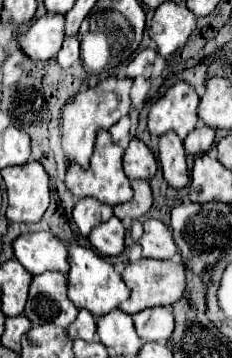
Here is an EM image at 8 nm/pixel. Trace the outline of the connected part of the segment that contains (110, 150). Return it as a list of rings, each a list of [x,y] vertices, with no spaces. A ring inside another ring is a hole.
[[[99,131],[97,135],[97,143],[95,143],[95,151],[91,155],[91,165],[89,169],[81,169],[81,167],[67,167],[67,177],[65,177],[65,185],[67,189],[75,195],[75,197],[95,197],[107,205],[119,205],[119,203],[127,203],[133,199],[133,191],[131,191],[131,183],[127,179],[127,175],[123,173],[121,167],[121,157],[123,157],[123,149],[119,145],[115,145],[111,141],[111,135],[107,131]]]

